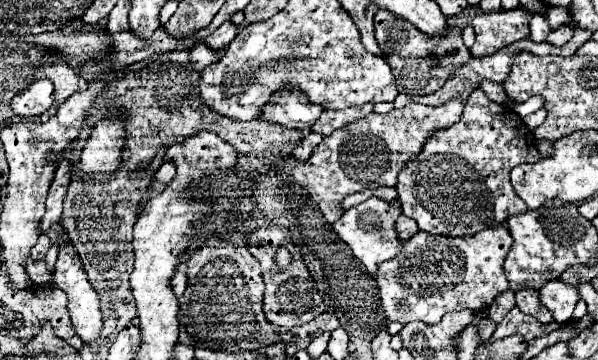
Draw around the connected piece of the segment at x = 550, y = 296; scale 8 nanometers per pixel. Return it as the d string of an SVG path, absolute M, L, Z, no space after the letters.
M550 281L550 283L542 285L538 295L540 295L540 301L552 311L554 321L560 325L564 325L572 319L574 305L580 299L580 295L576 293L576 287L566 285L562 281Z

